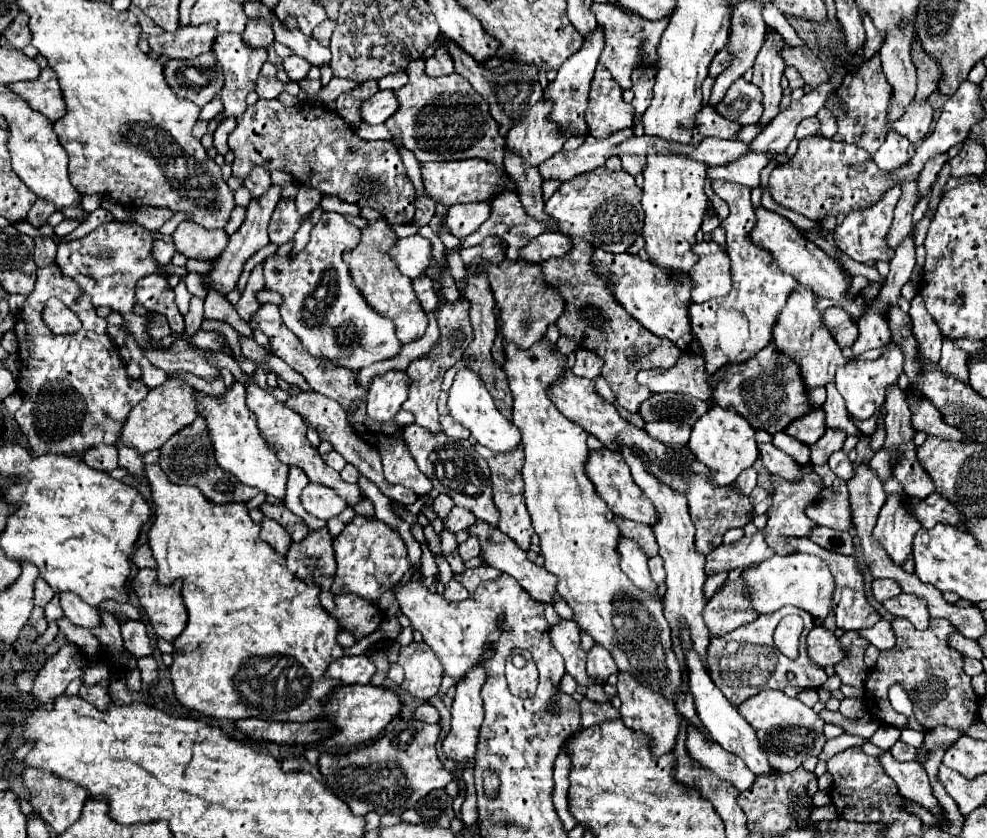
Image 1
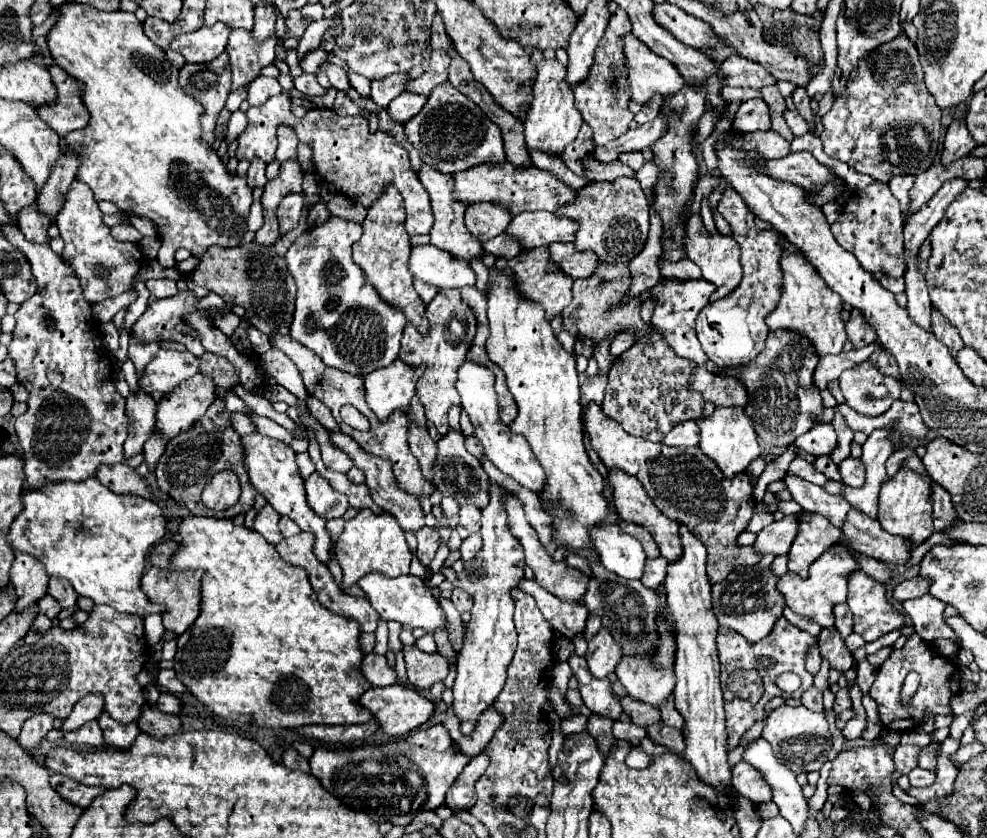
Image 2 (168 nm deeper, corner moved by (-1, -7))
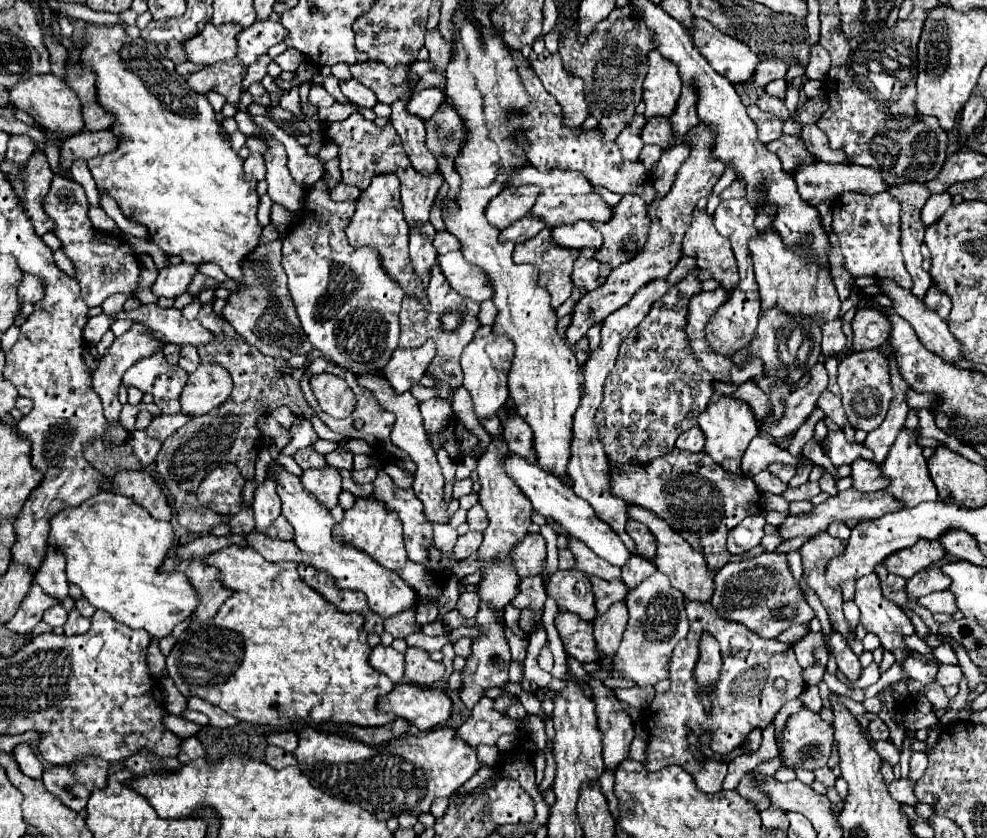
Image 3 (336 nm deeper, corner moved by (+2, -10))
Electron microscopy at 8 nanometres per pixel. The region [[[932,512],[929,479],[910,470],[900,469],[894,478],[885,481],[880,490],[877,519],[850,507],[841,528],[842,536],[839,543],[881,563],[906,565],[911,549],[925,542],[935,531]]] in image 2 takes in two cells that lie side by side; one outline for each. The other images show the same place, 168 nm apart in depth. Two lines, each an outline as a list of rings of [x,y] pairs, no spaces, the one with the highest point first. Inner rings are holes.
[[[900,469],[894,478],[885,481],[880,490],[877,512],[880,526],[889,534],[904,537],[911,549],[918,547],[934,533],[932,512],[929,479],[910,470]]]
[[[850,507],[842,525],[839,543],[851,550],[871,556],[878,561],[895,565],[906,565],[911,548],[904,537],[883,530],[877,519]]]

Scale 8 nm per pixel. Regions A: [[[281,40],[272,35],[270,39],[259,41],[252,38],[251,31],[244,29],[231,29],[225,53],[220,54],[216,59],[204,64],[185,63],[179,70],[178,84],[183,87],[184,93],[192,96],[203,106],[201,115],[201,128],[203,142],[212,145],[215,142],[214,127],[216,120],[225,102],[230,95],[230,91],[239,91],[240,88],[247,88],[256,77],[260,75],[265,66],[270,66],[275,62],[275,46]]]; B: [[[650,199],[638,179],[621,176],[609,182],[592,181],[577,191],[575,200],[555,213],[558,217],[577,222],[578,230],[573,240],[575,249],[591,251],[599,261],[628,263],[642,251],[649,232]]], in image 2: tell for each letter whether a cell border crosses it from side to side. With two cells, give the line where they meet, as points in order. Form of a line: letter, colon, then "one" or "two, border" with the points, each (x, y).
A: two, border (226, 52), (230, 69), (231, 90)
B: one

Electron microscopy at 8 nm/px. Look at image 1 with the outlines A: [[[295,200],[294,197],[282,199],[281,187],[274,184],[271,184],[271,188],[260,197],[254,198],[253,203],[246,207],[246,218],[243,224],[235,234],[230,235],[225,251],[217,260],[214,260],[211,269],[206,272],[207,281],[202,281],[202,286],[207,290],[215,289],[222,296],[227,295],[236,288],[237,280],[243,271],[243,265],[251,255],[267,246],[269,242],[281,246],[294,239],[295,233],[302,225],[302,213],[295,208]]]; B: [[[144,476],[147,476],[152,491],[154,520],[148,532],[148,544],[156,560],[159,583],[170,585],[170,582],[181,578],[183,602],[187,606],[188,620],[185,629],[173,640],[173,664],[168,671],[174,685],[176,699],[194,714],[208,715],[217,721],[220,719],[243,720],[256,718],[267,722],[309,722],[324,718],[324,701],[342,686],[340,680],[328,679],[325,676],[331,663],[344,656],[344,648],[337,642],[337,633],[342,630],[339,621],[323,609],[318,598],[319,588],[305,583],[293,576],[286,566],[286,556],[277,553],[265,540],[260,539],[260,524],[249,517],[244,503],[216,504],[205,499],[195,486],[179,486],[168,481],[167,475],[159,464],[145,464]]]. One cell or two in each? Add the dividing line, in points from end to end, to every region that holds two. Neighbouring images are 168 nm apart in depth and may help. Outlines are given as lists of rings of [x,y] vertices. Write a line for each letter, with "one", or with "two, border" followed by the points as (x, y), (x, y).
A: two, border (281, 198), (274, 206), (267, 225), (267, 234), (270, 241)
B: one

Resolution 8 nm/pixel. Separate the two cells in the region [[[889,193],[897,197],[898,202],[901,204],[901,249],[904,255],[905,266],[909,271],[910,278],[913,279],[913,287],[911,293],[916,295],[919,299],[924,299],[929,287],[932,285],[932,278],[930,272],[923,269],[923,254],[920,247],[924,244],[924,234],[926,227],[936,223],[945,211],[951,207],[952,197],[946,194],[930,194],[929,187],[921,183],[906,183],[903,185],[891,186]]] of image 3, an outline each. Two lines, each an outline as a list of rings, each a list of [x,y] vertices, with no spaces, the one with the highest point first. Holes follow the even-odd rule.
[[[906,183],[891,186],[889,193],[897,197],[901,204],[901,249],[905,266],[913,279],[911,293],[924,299],[932,285],[930,272],[923,269],[923,254],[920,247],[924,244],[926,226],[922,223],[922,208],[931,197],[929,187],[921,183]]]
[[[946,192],[941,194],[931,194],[929,200],[925,202],[925,206],[922,208],[922,223],[929,227],[929,225],[936,223],[945,211],[951,207],[952,197],[946,194]]]

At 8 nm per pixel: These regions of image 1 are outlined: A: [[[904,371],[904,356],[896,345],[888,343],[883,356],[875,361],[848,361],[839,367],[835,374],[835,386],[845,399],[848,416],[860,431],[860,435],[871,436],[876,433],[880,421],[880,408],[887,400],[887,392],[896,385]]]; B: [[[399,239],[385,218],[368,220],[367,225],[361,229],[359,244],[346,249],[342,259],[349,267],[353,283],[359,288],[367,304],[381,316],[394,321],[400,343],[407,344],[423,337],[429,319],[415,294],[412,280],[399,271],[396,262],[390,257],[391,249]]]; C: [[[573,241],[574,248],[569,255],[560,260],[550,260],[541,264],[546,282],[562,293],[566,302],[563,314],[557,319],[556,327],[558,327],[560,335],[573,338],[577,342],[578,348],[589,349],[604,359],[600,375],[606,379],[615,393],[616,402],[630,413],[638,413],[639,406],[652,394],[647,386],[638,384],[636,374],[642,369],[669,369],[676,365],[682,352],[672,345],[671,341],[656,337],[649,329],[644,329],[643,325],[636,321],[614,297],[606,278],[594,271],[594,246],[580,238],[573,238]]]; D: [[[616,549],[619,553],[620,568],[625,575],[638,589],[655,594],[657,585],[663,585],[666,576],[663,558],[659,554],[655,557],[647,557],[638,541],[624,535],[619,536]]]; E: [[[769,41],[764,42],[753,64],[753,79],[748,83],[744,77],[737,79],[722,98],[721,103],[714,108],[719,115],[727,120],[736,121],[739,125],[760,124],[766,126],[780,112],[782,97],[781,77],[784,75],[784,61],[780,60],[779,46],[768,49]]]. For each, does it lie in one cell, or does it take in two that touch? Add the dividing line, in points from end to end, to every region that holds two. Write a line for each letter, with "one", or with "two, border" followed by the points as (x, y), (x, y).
A: two, border (879, 412), (862, 419), (848, 414)
B: one
C: one
D: two, border (650, 558), (647, 561), (647, 568), (650, 577), (657, 584)
E: two, border (752, 81), (762, 93), (763, 111), (758, 123)

